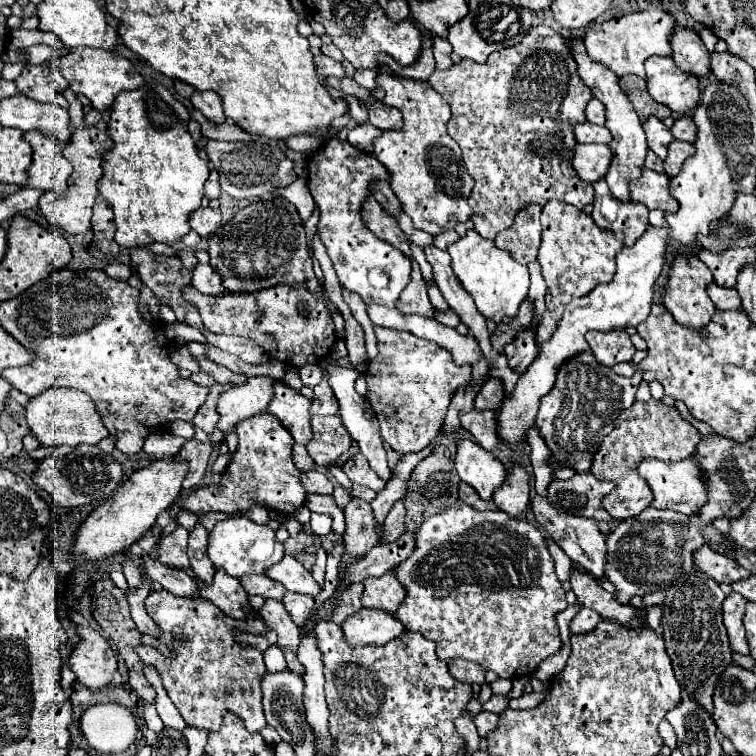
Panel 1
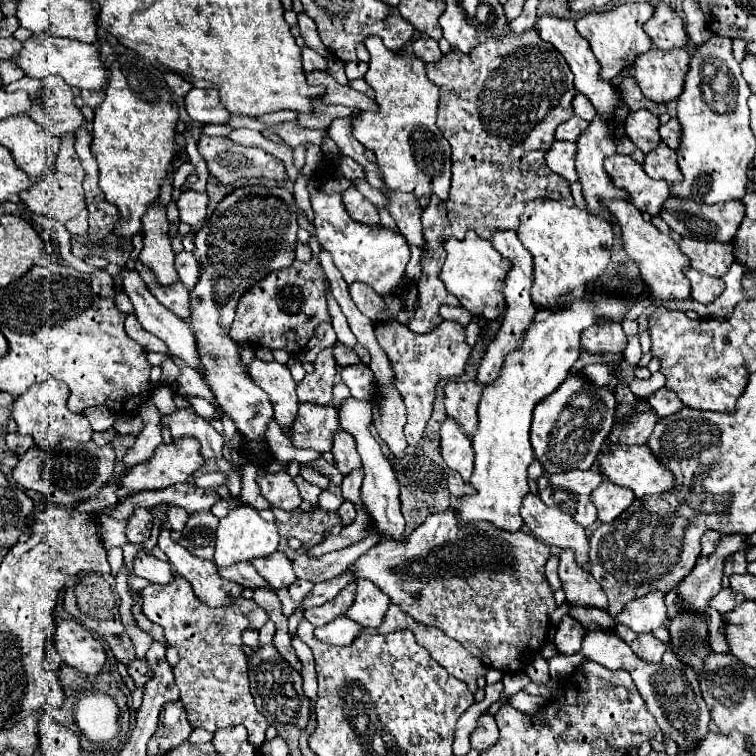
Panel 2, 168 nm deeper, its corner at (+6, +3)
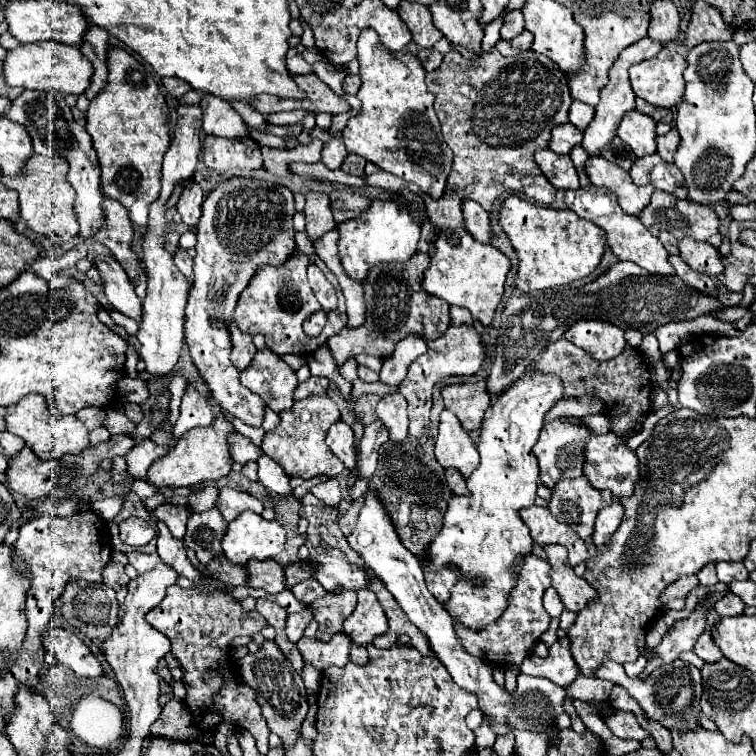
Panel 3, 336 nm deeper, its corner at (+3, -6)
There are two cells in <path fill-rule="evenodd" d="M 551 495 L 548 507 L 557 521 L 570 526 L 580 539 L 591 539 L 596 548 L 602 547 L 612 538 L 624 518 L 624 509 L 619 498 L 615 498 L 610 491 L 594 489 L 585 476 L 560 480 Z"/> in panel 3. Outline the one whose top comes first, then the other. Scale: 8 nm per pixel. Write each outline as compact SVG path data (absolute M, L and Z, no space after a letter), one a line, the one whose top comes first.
M585 476L577 479L560 480L556 487L552 490L551 500L548 502L548 507L552 515L556 517L557 521L561 521L572 528L574 533L582 540L591 538L595 529L595 519L598 512L611 505L611 501L615 496L612 492L607 490L598 490L591 487L589 481Z
M613 498L611 505L607 505L598 512L595 519L594 533L590 538L596 548L602 547L612 538L614 532L619 529L623 518L624 509L619 502L619 498Z

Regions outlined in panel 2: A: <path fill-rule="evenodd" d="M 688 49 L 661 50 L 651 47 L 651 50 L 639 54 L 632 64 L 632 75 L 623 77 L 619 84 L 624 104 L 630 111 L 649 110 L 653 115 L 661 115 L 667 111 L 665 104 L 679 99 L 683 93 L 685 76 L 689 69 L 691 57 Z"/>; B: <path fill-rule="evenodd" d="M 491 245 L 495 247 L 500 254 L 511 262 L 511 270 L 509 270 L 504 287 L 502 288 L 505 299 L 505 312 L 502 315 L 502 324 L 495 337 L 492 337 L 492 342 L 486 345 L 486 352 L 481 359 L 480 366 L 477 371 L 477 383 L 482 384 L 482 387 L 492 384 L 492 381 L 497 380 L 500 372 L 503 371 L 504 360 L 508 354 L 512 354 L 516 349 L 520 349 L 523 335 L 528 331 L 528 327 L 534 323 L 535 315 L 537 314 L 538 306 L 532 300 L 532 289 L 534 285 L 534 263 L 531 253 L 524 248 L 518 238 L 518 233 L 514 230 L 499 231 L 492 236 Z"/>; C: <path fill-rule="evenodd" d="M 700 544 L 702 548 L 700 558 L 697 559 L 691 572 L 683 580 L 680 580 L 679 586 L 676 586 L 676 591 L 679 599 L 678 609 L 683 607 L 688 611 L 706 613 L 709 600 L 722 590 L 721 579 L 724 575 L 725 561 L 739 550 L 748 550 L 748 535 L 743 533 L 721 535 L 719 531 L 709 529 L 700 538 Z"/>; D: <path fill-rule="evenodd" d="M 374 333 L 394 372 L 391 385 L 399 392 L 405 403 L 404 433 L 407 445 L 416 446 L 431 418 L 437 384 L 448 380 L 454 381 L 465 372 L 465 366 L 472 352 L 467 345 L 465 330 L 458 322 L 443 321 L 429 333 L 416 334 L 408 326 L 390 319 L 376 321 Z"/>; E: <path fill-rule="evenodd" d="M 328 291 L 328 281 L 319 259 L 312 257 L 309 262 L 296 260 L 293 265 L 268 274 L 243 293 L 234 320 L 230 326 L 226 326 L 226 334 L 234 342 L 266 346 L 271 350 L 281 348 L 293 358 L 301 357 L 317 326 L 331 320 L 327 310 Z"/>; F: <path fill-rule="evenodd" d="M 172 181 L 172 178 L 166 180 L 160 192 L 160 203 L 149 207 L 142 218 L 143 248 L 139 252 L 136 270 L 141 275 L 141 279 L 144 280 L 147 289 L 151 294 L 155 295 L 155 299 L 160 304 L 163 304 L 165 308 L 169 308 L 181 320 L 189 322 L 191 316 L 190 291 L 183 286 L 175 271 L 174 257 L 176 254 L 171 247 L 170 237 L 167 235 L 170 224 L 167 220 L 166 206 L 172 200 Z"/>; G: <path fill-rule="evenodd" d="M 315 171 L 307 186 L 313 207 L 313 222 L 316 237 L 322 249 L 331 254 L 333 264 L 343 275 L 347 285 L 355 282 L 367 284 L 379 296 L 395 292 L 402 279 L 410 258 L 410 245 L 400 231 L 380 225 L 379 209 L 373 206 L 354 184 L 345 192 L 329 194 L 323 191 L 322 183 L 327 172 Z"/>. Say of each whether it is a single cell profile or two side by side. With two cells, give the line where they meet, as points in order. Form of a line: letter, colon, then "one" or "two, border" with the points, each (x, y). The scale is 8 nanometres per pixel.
A: two, border (633, 75), (640, 91), (646, 97), (664, 105)
B: one
C: two, border (722, 535), (715, 543), (712, 552), (707, 555), (700, 555)
D: one
E: one
F: two, border (137, 261), (142, 262), (155, 278), (164, 285), (170, 284), (175, 280), (179, 281)
G: two, border (342, 193), (342, 203), (353, 220), (369, 226), (380, 226)

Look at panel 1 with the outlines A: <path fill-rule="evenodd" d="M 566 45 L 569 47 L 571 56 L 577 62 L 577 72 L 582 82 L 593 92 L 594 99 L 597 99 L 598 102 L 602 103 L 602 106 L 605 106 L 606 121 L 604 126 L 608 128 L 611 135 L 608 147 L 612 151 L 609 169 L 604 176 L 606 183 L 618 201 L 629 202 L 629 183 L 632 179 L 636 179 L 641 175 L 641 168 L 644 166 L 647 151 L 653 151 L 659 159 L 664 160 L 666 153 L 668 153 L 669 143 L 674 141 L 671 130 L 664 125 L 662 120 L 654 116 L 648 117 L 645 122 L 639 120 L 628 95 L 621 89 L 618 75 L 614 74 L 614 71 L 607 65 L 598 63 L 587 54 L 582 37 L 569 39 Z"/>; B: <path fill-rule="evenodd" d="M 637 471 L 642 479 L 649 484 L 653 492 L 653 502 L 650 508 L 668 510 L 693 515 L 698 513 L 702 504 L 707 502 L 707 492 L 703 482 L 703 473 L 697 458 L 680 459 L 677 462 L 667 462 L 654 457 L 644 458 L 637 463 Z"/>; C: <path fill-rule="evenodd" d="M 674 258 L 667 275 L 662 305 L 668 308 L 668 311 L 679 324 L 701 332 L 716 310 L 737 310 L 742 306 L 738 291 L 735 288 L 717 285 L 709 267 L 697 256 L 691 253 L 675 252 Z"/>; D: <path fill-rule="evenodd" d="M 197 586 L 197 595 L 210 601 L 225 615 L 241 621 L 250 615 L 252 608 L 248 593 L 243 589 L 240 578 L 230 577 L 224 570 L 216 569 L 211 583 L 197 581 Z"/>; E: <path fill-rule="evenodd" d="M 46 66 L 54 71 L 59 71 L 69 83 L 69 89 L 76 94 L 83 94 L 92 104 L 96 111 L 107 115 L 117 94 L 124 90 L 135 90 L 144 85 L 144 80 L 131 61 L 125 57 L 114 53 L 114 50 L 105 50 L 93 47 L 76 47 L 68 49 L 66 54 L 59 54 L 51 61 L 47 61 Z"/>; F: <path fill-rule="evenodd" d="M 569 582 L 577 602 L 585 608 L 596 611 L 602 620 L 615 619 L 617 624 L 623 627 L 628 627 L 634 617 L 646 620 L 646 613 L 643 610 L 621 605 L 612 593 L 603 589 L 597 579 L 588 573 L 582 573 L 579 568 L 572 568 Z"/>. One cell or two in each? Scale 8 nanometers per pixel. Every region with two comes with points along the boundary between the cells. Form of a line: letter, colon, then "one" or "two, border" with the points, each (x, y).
A: two, border (642, 122), (642, 131), (645, 135), (648, 149)
B: one
C: two, border (713, 282), (711, 281), (706, 286), (706, 293), (716, 309)
D: one
E: one
F: one

